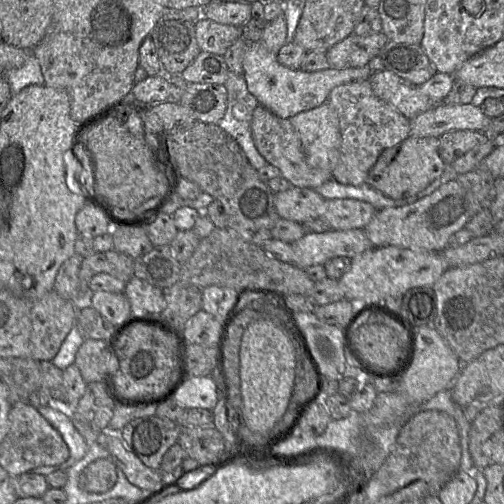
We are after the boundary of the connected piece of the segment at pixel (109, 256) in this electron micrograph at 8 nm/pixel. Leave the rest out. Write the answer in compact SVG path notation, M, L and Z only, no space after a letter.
M114 249L84 257L79 272L81 292L89 290L91 278L98 273L110 274L127 283L134 276L134 259Z

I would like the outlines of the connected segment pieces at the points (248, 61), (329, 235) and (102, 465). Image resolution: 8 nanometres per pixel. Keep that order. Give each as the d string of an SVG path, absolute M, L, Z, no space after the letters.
M249 43L242 62L243 76L248 91L258 100L259 104L281 118L311 110L323 104L331 90L337 86L368 80L373 73L367 65L362 68L347 68L306 72L301 69L292 70L281 65L276 54L267 50L261 43Z
M363 229L306 233L292 246L295 265L302 269L323 265L333 257L353 258L373 247Z
M111 458L90 463L79 476L79 486L85 492L101 494L111 490L118 479L117 467Z

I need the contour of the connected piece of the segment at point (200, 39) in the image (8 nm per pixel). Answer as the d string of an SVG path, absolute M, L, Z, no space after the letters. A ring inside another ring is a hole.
M200 17L195 22L195 35L200 51L224 56L227 49L242 37L241 28L220 24Z

